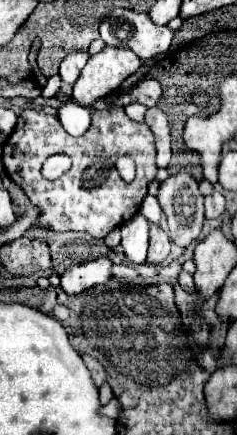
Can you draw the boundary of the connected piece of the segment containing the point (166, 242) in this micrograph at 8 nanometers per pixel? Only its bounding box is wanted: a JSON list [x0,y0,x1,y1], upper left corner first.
[147,225,171,265]

